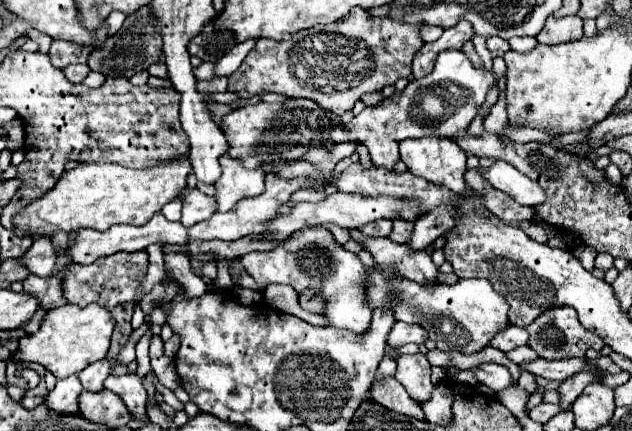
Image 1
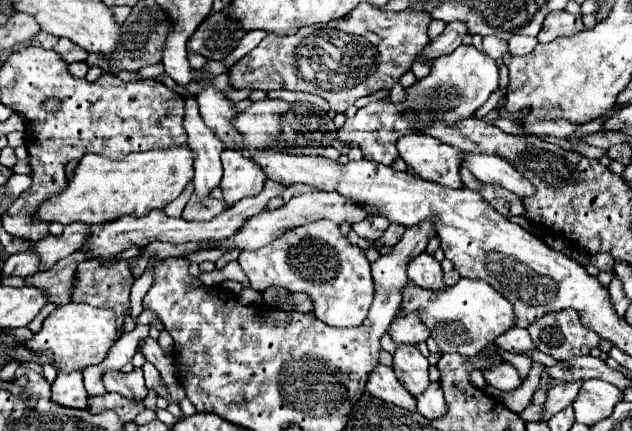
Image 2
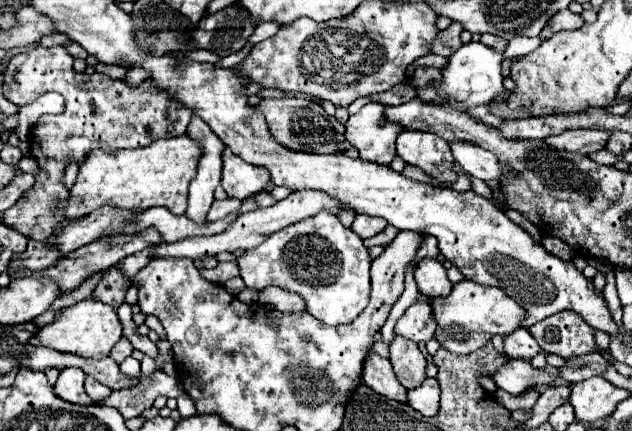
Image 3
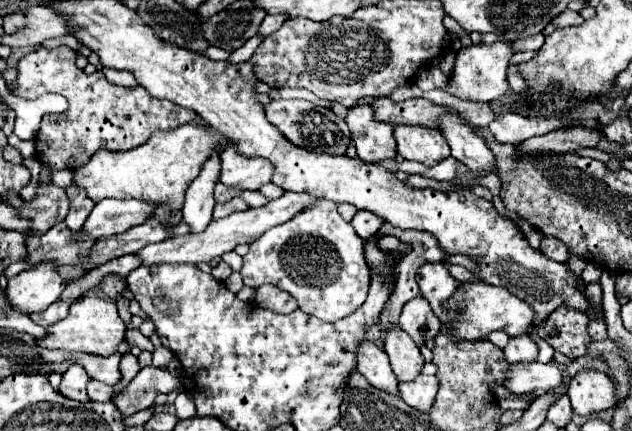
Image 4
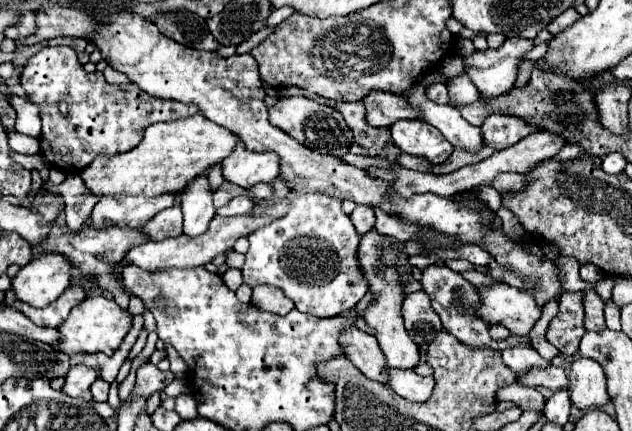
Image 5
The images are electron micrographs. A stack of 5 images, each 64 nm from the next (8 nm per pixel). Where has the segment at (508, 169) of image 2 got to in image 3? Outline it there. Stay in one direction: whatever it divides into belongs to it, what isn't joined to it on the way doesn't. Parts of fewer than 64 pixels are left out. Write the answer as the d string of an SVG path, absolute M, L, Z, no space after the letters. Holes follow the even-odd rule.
M452 140L450 150L452 150L454 160L474 178L500 180L502 172L498 166L498 158L492 152L484 150L482 146L474 142L466 142L466 140Z

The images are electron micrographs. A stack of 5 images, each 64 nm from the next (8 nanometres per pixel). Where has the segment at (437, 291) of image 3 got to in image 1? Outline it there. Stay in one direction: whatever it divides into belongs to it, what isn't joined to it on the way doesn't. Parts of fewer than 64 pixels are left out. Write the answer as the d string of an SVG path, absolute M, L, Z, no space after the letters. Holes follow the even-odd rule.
M350 230L350 238L362 242L378 264L392 264L394 268L400 268L400 274L408 280L418 284L438 282L438 268L428 252L412 252L406 244L396 244L388 238L360 236L356 230Z

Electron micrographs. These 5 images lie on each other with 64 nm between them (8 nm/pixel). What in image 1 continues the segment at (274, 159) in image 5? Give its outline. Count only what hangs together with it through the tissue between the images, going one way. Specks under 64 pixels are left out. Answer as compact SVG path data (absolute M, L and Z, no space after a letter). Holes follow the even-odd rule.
M228 154L220 156L220 164L222 164L222 178L214 184L218 212L228 212L234 208L238 200L258 196L264 192L266 172L262 170L262 166L248 170L244 168L240 158L232 158Z

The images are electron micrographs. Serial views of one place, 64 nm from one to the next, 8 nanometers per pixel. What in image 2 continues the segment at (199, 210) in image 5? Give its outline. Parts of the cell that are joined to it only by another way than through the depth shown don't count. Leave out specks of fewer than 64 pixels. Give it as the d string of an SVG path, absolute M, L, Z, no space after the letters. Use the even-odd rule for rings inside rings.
M186 100L184 128L188 134L188 146L194 152L194 196L204 200L222 180L220 152L224 150L224 144L220 144L212 128L208 128L204 120L200 120L198 108L196 104L192 104L192 100Z

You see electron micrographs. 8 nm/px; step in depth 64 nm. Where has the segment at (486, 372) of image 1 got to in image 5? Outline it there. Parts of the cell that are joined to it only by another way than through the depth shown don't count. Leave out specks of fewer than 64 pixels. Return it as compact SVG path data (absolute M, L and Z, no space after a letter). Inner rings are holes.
M548 366L544 372L528 372L528 376L524 376L524 380L518 380L524 386L546 386L552 390L570 390L570 380L566 376L566 372L562 368L556 366Z

